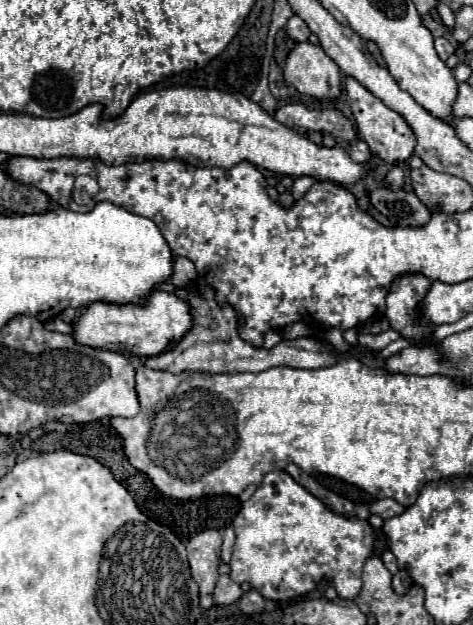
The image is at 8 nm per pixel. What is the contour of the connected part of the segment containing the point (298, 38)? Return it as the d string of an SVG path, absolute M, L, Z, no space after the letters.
M291 16L291 18L289 18L285 32L287 32L287 36L289 36L291 40L295 40L295 42L305 42L305 40L309 38L309 34L311 34L309 28L307 28L307 24L305 24L299 16Z

